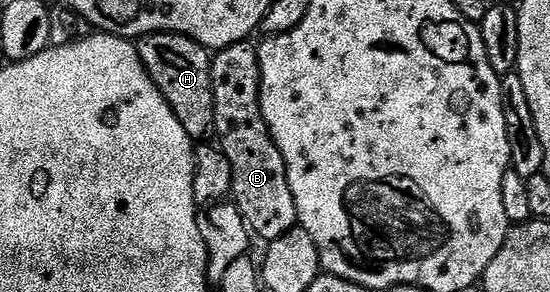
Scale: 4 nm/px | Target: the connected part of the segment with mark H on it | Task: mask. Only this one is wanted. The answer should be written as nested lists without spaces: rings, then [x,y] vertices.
[[[148,34],[136,43],[139,60],[151,76],[155,88],[163,92],[167,104],[179,116],[179,124],[191,135],[213,126],[213,89],[211,88],[211,54],[182,34]]]

